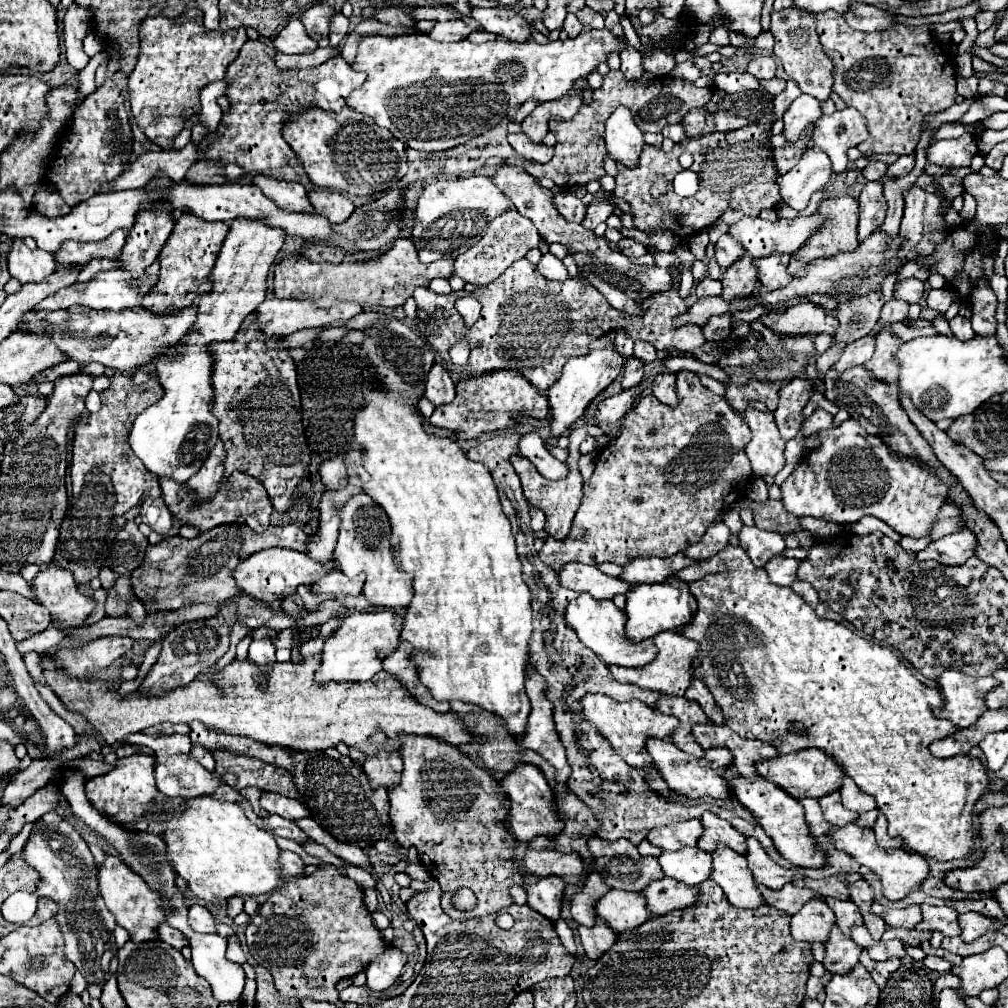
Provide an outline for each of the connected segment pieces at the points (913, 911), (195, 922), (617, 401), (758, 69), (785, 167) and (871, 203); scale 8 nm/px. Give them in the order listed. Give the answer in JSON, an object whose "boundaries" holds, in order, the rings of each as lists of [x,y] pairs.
{"boundaries":[[[[911,905],[907,909],[887,909],[881,919],[891,927],[905,927],[913,929],[921,921],[921,909],[919,905]]],[[[193,905],[189,909],[189,925],[195,933],[217,933],[211,913],[201,905]]],[[[635,385],[631,389],[621,391],[615,397],[605,399],[595,411],[595,421],[597,423],[615,423],[615,421],[619,421],[635,405],[635,401],[641,397],[643,389],[645,389],[645,385]]],[[[757,53],[751,61],[749,61],[749,67],[747,67],[747,73],[751,73],[755,79],[773,79],[775,77],[775,61],[767,55],[761,55]]],[[[805,133],[803,139],[799,139],[799,143],[787,145],[785,139],[783,139],[783,135],[771,137],[771,149],[773,149],[773,161],[775,161],[777,177],[781,177],[783,173],[791,171],[791,169],[797,165],[799,157],[801,157],[801,153],[803,153],[803,145],[805,145],[807,139],[809,139],[809,137],[807,137],[807,133]]],[[[879,181],[867,183],[859,195],[859,239],[863,241],[873,233],[873,229],[881,227],[885,221],[887,199],[883,195],[883,185]]]]}

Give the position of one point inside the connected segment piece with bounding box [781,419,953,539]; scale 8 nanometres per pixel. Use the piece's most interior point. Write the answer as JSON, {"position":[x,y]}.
{"position":[853,474]}

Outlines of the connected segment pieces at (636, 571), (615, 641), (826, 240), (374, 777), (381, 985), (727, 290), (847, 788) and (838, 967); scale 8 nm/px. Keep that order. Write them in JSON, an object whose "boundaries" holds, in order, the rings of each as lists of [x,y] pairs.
{"boundaries":[[[[677,553],[675,557],[667,557],[667,559],[659,559],[659,557],[651,557],[651,559],[633,559],[623,567],[623,575],[621,579],[631,583],[631,585],[639,585],[639,583],[661,583],[665,581],[669,575],[679,573],[681,569],[695,565],[697,559],[687,557],[685,553]]],[[[581,593],[577,599],[573,599],[567,605],[565,619],[575,629],[581,643],[585,643],[591,651],[595,651],[599,655],[599,659],[603,659],[605,663],[615,663],[615,665],[623,665],[623,667],[643,667],[643,665],[651,663],[659,653],[659,649],[655,649],[655,643],[651,639],[635,643],[629,637],[625,637],[623,629],[625,629],[627,617],[623,617],[623,611],[619,607],[615,607],[613,601],[607,601],[607,599],[597,601],[589,593]]],[[[849,195],[843,197],[835,197],[835,199],[827,199],[821,201],[817,207],[819,213],[827,215],[827,221],[823,223],[823,229],[819,229],[811,241],[807,241],[793,257],[791,263],[787,267],[787,273],[791,273],[791,277],[803,277],[807,261],[815,261],[815,259],[827,259],[827,257],[835,257],[835,253],[843,253],[843,251],[855,251],[859,247],[859,239],[857,239],[857,201],[851,199]]],[[[379,753],[379,757],[367,757],[363,771],[371,789],[391,789],[391,785],[399,785],[403,761],[397,753]]],[[[397,947],[387,949],[387,953],[381,953],[365,969],[365,973],[367,973],[367,987],[371,991],[385,991],[387,987],[391,987],[399,979],[399,975],[403,973],[405,963],[407,963],[407,953],[403,953]]],[[[749,255],[741,257],[735,261],[721,277],[723,283],[723,293],[721,297],[725,301],[733,301],[735,297],[749,297],[757,285],[757,275],[755,275],[755,265]]],[[[845,777],[843,779],[843,787],[841,787],[841,797],[843,797],[843,807],[849,809],[849,811],[857,811],[857,813],[863,813],[863,811],[871,811],[875,809],[875,799],[863,791],[859,791],[859,787],[855,785],[855,781],[851,781],[851,777]]],[[[839,927],[831,929],[831,937],[825,943],[825,951],[827,951],[825,961],[823,961],[825,969],[839,975],[855,969],[861,955],[861,949],[849,937],[845,937]]]]}

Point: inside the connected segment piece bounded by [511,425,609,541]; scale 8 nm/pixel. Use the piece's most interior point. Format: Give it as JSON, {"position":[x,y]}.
{"position":[559,500]}

